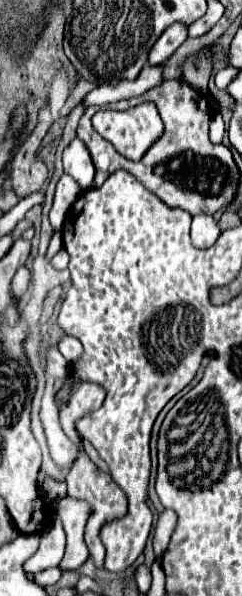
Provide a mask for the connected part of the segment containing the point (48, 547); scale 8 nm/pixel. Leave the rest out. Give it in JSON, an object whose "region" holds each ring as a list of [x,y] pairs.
{"region":[[[54,511],[50,525],[42,531],[40,549],[24,563],[24,571],[34,575],[34,573],[40,573],[48,567],[60,565],[62,555],[64,555],[64,547],[66,547],[66,533],[64,533],[64,527],[62,527],[58,513]]]}

